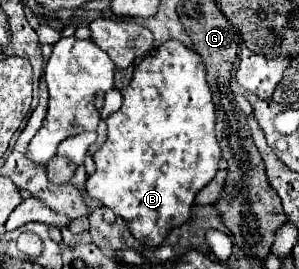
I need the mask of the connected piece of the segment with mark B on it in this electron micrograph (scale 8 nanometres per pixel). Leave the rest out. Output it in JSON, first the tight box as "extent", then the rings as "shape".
{"extent":[86,41,220,245],"shape":[[[166,41],[136,65],[134,77],[122,91],[122,107],[106,117],[108,139],[94,155],[96,173],[88,177],[86,191],[92,199],[110,207],[116,215],[128,221],[136,239],[146,245],[160,245],[172,227],[190,219],[196,191],[206,187],[220,161],[220,147],[214,137],[214,103],[206,83],[206,67],[196,51],[180,41]]]}

